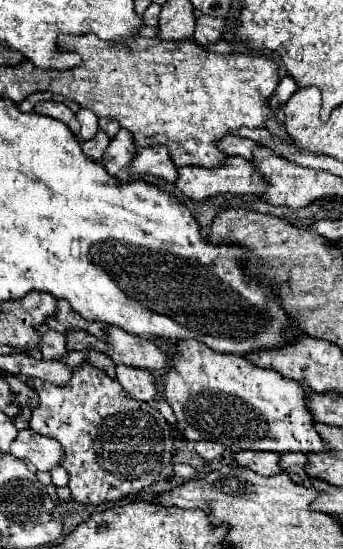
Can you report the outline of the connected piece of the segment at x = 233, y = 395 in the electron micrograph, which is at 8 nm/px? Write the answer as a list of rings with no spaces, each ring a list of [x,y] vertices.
[[[194,339],[176,341],[176,355],[178,357],[172,361],[170,369],[162,377],[162,385],[164,385],[164,399],[172,407],[178,421],[178,429],[184,439],[216,441],[232,451],[252,449],[252,451],[272,451],[272,453],[284,453],[284,451],[320,453],[324,449],[326,443],[322,443],[322,439],[318,437],[310,411],[306,409],[306,393],[302,385],[298,385],[296,381],[282,377],[274,369],[256,367],[250,361],[246,361],[242,355],[218,353]]]

